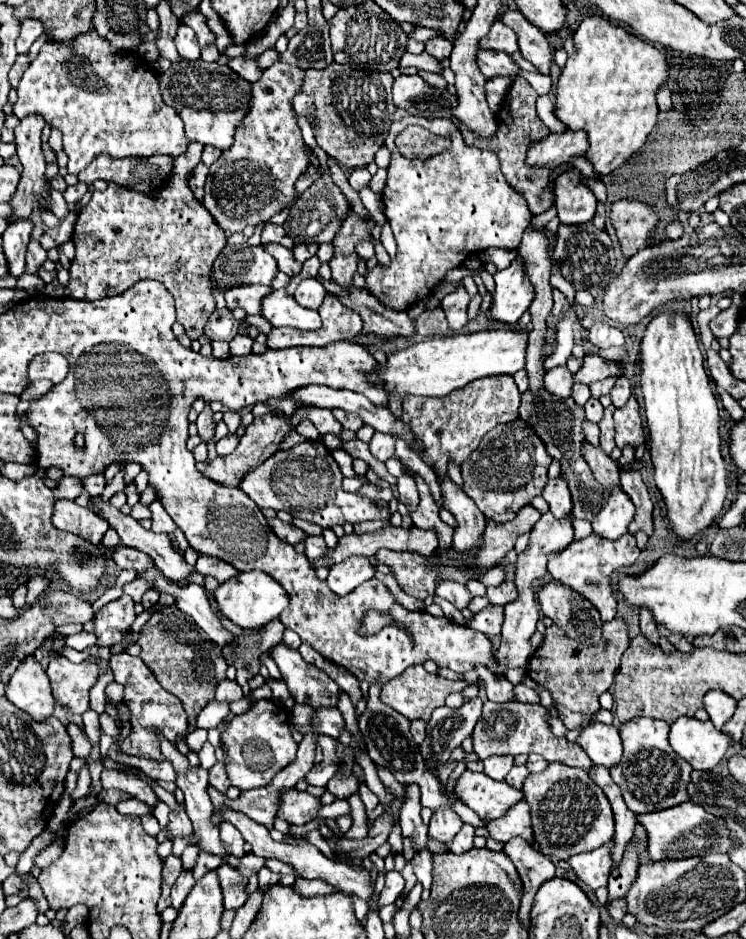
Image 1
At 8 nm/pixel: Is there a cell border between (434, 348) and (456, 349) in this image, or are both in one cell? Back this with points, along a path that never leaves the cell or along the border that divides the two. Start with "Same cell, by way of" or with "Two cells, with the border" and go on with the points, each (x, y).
Same cell, by way of (445, 348)

